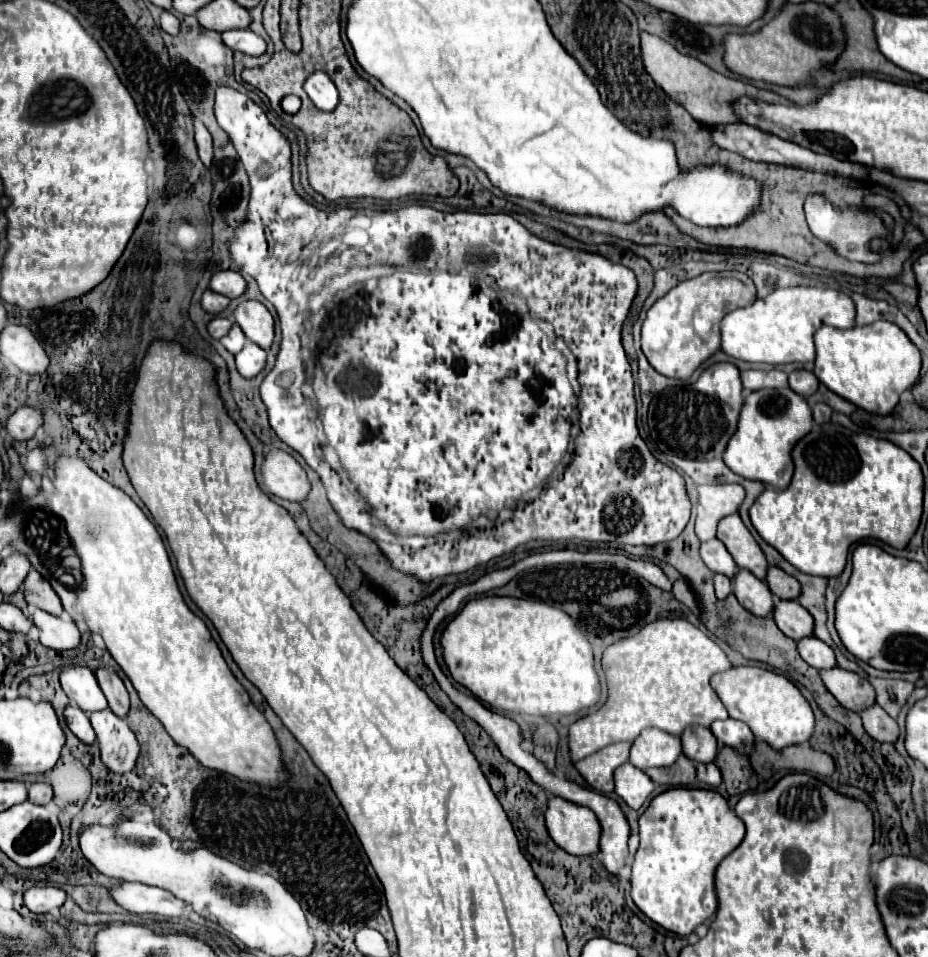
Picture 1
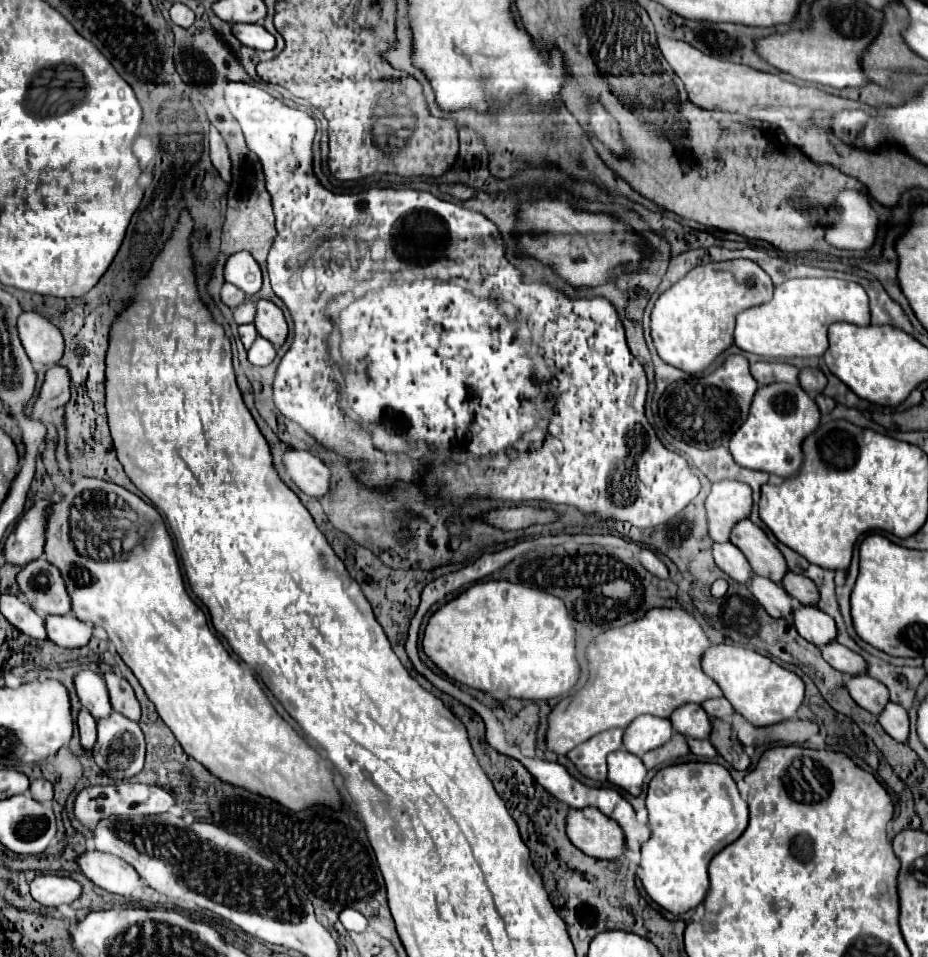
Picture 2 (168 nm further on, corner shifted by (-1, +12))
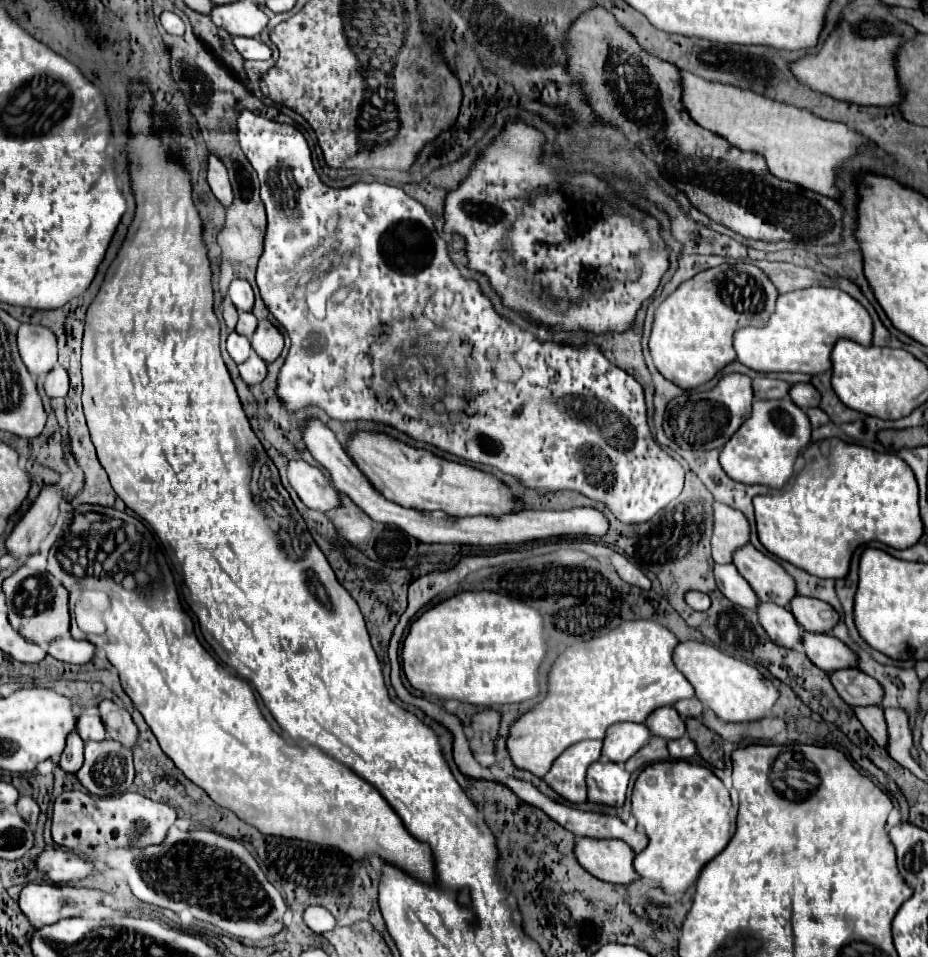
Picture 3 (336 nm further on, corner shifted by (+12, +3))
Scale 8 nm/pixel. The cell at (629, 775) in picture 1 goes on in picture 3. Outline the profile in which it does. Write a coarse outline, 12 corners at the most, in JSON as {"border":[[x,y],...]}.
{"border":[[592,763],[588,801],[620,807],[630,773],[618,763]]}

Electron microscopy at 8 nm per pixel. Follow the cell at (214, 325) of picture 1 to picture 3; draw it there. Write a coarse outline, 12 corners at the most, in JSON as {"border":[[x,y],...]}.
{"border":[[240,313],[236,333],[252,337],[258,319],[252,313]]}

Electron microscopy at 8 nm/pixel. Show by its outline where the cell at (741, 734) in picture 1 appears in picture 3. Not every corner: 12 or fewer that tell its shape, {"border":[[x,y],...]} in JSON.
{"border":[[696,697],[676,701],[682,719],[702,717],[702,703]]}

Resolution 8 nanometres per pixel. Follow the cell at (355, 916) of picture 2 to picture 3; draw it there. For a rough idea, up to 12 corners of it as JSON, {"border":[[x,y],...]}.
{"border":[[318,905],[304,909],[304,923],[314,933],[336,927],[330,911]]}

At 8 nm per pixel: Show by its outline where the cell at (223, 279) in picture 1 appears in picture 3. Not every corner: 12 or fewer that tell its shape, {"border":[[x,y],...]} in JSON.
{"border":[[232,281],[228,295],[238,311],[252,311],[248,281]]}

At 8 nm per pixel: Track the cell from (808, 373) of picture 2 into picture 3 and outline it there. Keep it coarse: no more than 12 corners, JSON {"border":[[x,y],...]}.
{"border":[[796,383],[790,397],[800,409],[820,405],[820,393],[812,383]]}

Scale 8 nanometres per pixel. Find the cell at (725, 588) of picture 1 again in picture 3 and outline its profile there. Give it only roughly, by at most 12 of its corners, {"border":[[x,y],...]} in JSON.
{"border":[[688,591],[684,595],[692,609],[706,611],[710,597],[700,591]]}

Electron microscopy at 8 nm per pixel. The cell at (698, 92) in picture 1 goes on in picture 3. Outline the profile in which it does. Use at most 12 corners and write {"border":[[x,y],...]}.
{"border":[[682,73],[700,127],[838,199],[866,141],[844,123]]}

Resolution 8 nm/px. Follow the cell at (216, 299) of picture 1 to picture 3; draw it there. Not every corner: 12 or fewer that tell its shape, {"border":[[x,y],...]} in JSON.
{"border":[[232,301],[224,303],[226,327],[234,329],[238,321],[238,311],[236,311]]}

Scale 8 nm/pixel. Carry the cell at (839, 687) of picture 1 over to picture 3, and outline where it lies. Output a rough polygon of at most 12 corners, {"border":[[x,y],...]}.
{"border":[[880,707],[854,709],[856,717],[880,745],[888,747],[888,727]]}

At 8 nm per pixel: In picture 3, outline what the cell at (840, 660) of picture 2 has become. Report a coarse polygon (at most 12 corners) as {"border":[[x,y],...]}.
{"border":[[860,669],[830,673],[850,707],[880,705],[882,685]]}

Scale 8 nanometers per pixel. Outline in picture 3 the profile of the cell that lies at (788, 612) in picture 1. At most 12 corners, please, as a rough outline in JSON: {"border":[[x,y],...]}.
{"border":[[804,633],[804,651],[826,673],[858,667],[832,635]]}

